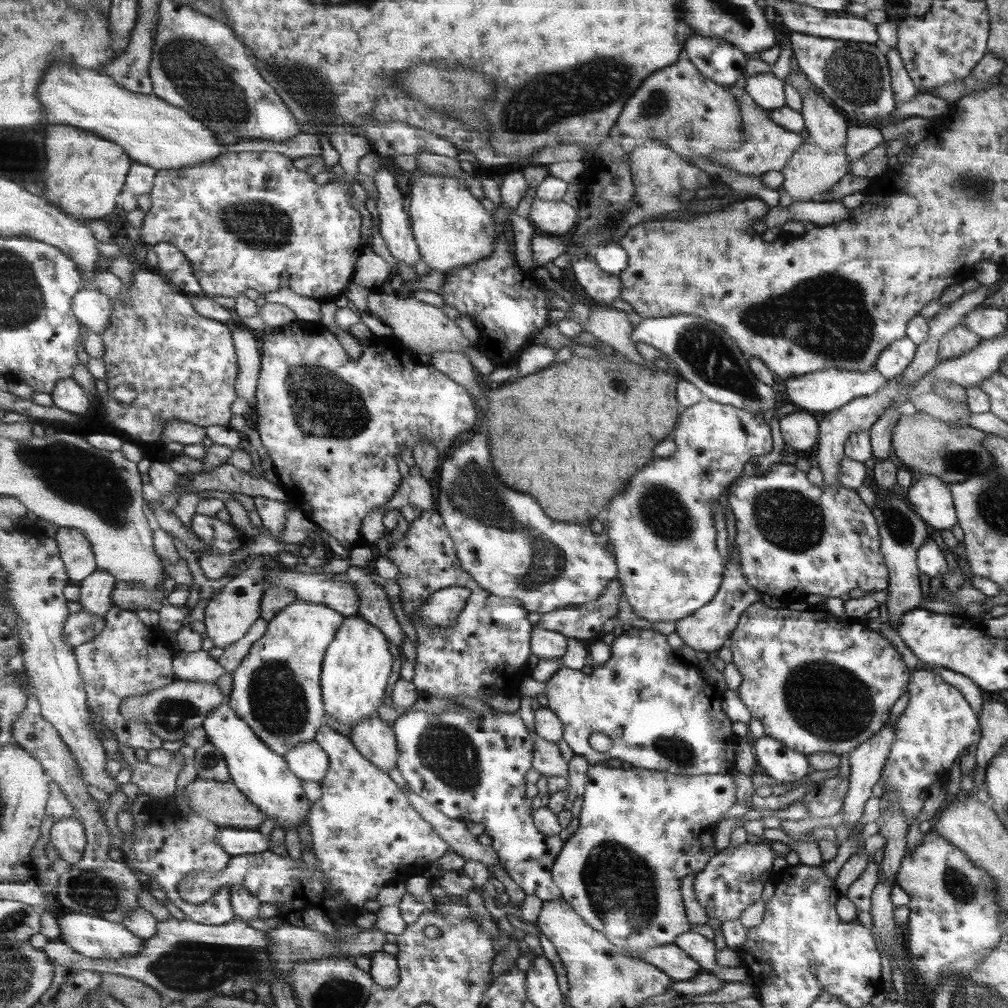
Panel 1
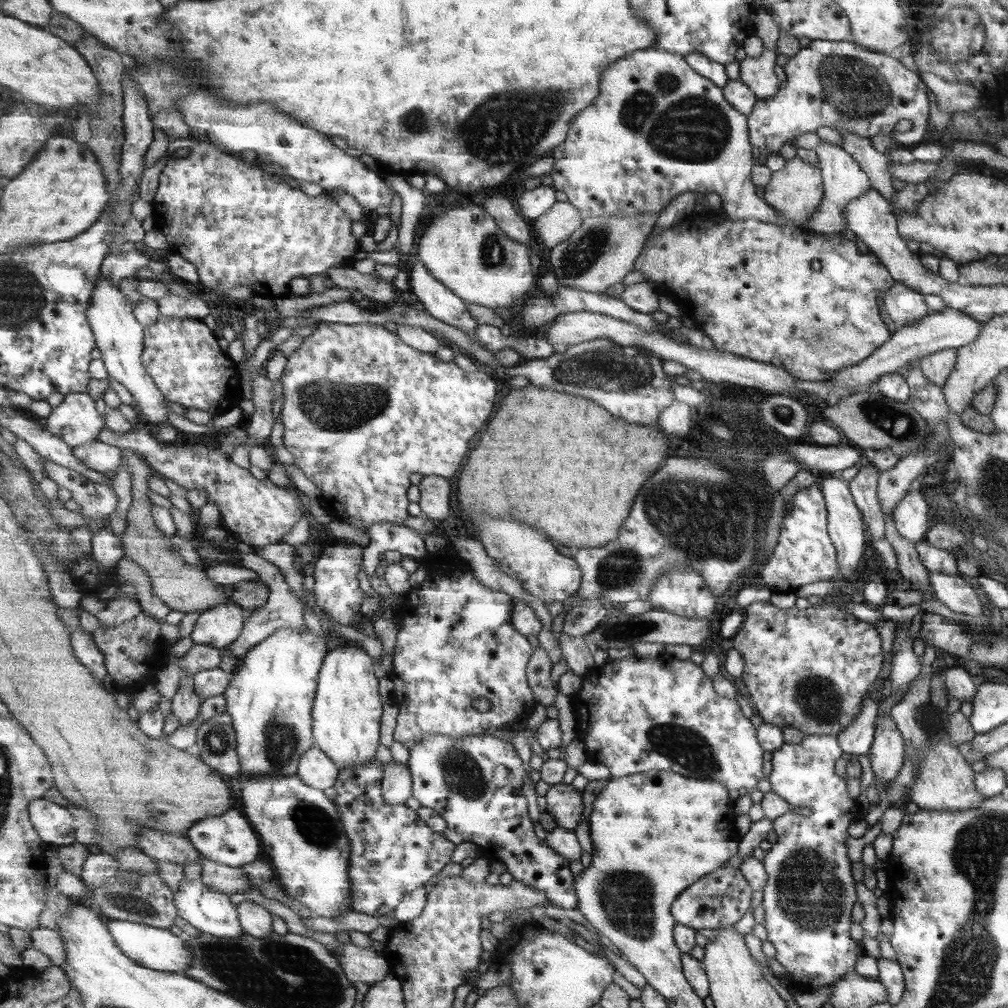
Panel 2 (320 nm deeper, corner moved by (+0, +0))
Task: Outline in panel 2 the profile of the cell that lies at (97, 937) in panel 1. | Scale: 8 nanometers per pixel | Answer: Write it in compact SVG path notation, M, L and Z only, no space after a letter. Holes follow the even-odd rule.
M108 920L111 934L115 937L119 948L134 961L145 968L152 968L159 972L181 972L190 968L194 962L192 950L185 944L185 940L171 929L157 928L147 924L137 924L127 920Z

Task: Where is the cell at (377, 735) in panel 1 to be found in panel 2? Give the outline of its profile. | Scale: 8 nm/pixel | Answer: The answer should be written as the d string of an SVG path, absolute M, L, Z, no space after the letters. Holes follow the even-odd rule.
M391 760L385 767L382 788L389 805L405 805L413 796L413 780L408 765Z

